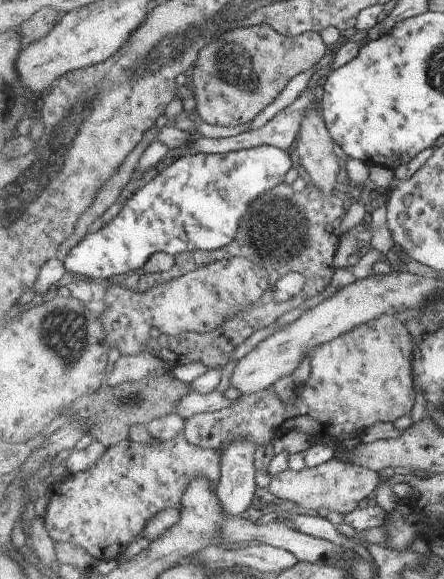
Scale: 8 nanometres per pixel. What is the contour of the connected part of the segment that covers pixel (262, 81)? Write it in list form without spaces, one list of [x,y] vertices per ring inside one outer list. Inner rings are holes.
[[[268,24],[254,27],[228,29],[213,39],[213,43],[205,45],[197,59],[197,67],[193,67],[192,77],[195,110],[201,121],[217,126],[235,126],[255,119],[261,111],[265,111],[289,85],[289,81],[309,68],[319,67],[319,61],[325,58],[327,45],[319,32],[308,32],[299,36],[283,36]]]

